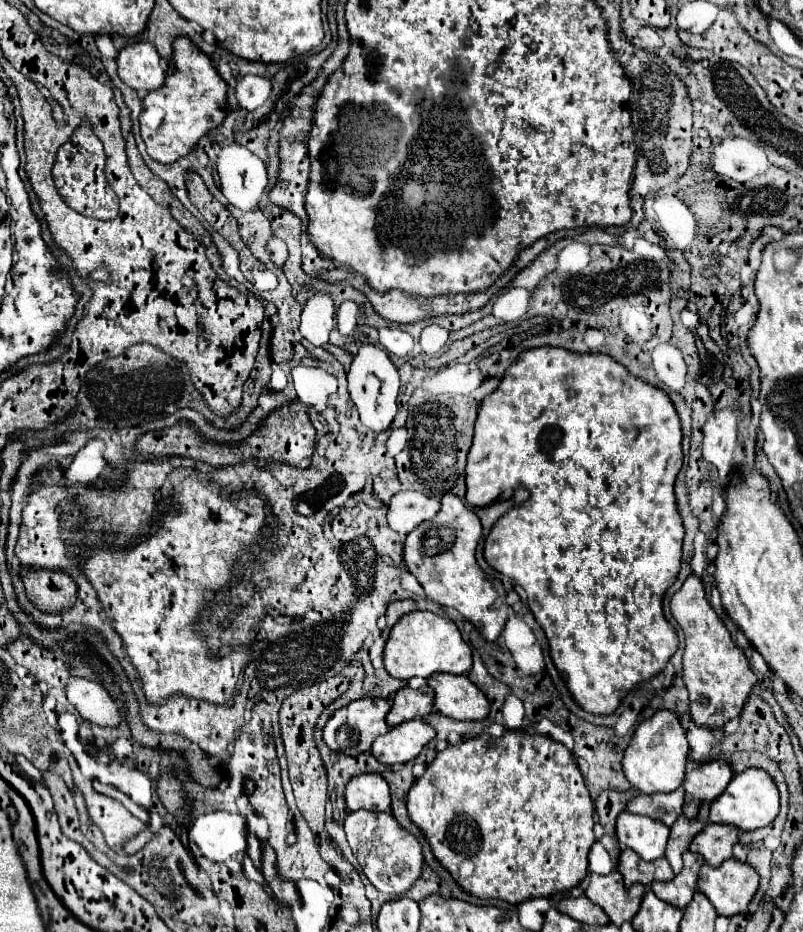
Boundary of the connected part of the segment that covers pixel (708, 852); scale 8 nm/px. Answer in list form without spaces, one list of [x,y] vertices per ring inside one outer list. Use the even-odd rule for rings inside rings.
[[[708,823],[692,841],[692,851],[700,853],[708,865],[720,867],[732,857],[732,847],[738,843],[738,829],[728,825]]]

